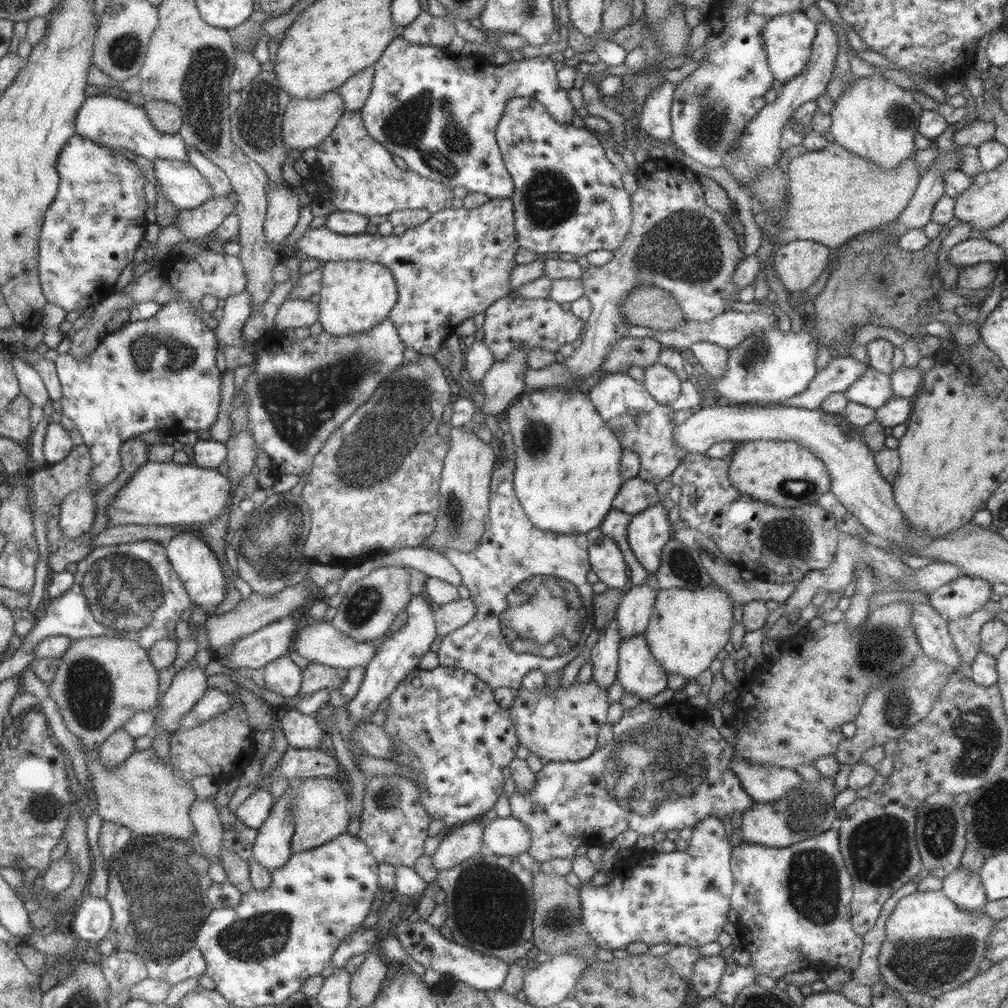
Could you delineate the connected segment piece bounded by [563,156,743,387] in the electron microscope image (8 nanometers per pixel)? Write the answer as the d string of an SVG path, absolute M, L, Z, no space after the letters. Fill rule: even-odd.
M665 156L650 157L639 164L633 174L637 189L630 196L632 223L623 242L612 251L612 258L607 263L601 266L589 265L580 276L585 298L589 299L591 305L591 314L575 344L574 352L563 363L574 378L573 383L569 383L572 387L578 387L576 383L590 382L603 365L613 344L628 337L630 325L623 320L620 306L638 284L651 284L669 291L678 302L684 320L693 323L711 321L727 311L729 304L738 301L738 290L732 281L735 267L743 257L737 244L737 234L727 226L723 214L706 205L703 187L697 181L696 174L684 168L681 161L673 161Z

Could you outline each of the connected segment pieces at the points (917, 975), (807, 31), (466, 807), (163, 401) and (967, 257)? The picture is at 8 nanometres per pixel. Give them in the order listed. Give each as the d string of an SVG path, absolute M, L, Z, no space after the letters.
M940 890L913 891L900 898L886 918L885 941L879 947L877 964L881 978L896 991L918 992L939 996L971 980L978 972L977 966L984 959L985 943L991 935L996 920L989 918L983 911L966 911L959 908Z
M788 12L768 20L762 26L762 40L766 61L773 78L784 83L792 79L809 60L811 45L816 35L816 24L802 12Z
M437 665L431 670L412 670L395 687L388 700L382 727L394 742L395 764L403 764L417 773L417 779L413 781L418 786L419 802L429 820L439 820L447 830L473 818L483 819L503 790L501 768L516 757L515 750L519 745L508 709L495 702L493 689L471 672Z
M210 249L186 258L173 258L173 266L163 275L170 284L170 288L178 294L176 299L161 302L157 312L146 320L136 321L134 324L123 324L121 330L106 334L97 343L97 348L89 354L89 358L75 360L69 354L58 354L55 358L55 371L61 384L62 414L73 421L74 428L80 432L82 443L88 448L91 460L90 480L88 486L70 492L59 508L58 525L67 538L75 538L92 525L95 505L92 494L121 470L119 449L122 442L137 437L141 432L158 428L164 430L177 426L183 430L196 433L198 430L208 430L213 424L219 400L221 398L221 374L215 366L217 342L213 330L209 330L196 309L200 306L203 296L215 296L226 299L233 293L244 290L245 279L243 267L238 255L220 254Z
M972 235L949 249L949 260L958 268L979 262L991 262L1003 265L1006 259L1004 250L986 238Z

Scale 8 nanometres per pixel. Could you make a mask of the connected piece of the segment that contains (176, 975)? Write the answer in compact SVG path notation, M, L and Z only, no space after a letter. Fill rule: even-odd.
M194 945L182 956L179 956L179 958L169 964L160 978L169 983L170 986L173 986L186 978L199 977L205 972L205 961L200 954L199 948Z

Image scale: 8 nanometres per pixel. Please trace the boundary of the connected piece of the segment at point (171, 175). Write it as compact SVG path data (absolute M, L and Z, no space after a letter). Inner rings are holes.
M156 158L152 163L162 193L178 209L197 208L213 197L207 179L187 161Z

